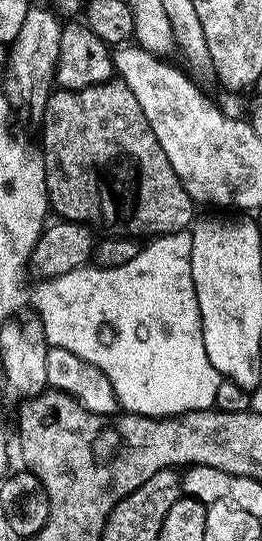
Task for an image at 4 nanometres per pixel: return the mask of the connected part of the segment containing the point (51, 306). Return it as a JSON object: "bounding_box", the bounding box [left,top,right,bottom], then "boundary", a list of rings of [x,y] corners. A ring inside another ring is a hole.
{"bounding_box":[35,229,220,418],"boundary":[[[186,229],[162,235],[158,239],[159,250],[140,249],[129,264],[121,264],[117,268],[86,264],[38,283],[39,295],[35,298],[35,306],[39,309],[37,317],[43,322],[48,347],[65,348],[73,352],[73,356],[81,356],[81,360],[99,368],[113,386],[120,407],[128,414],[170,418],[197,408],[210,410],[217,396],[220,375],[212,371],[209,360],[200,349],[202,322],[196,316],[193,272],[190,271],[191,233]],[[175,322],[180,326],[176,346]]]}

